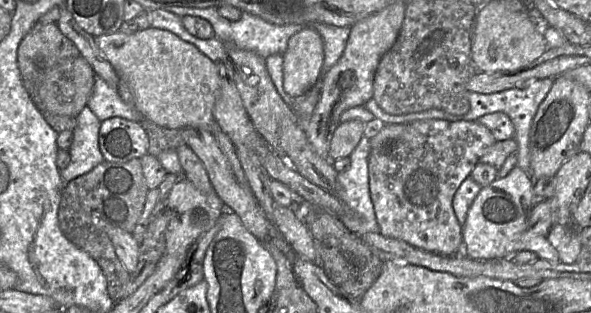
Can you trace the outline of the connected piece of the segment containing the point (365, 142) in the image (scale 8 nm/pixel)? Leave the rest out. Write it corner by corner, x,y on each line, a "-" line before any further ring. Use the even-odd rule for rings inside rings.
362,136
349,157
349,169
337,174
337,197
365,224
363,234
380,232
369,190
370,153
370,139

